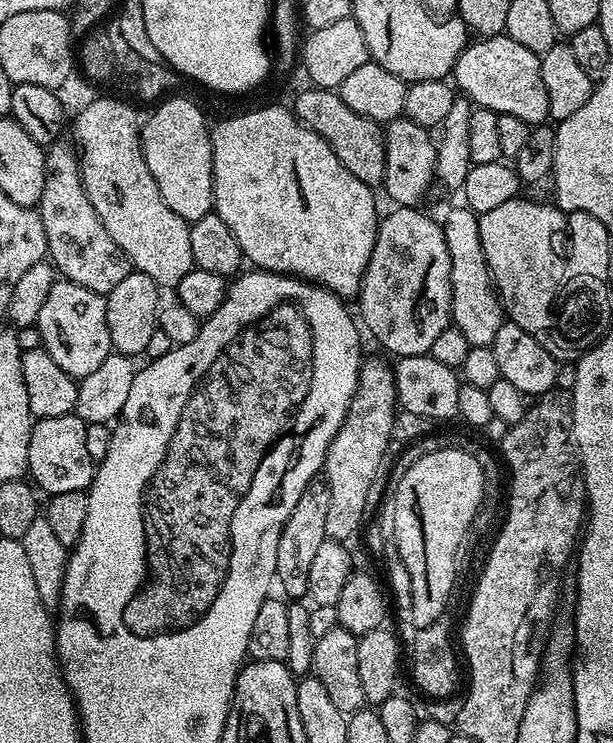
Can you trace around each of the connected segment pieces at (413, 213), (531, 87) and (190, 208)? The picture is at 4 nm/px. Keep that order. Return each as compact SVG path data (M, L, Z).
M396 206L391 209L393 212L388 217L379 221L376 229L376 241L374 242L374 250L370 254L370 262L364 271L364 281L360 283L360 291L358 293L358 301L360 300L360 316L364 319L363 327L372 331L372 336L385 348L388 352L393 352L393 357L401 356L422 356L428 353L430 346L434 346L434 338L438 338L438 334L442 334L444 328L449 327L452 318L452 283L450 282L450 254L446 246L446 238L444 237L443 227L439 223L435 224L430 217L416 206Z
M506 35L489 36L481 39L479 42L469 43L464 53L456 60L454 69L454 77L455 76L455 87L459 89L473 105L481 108L489 108L491 112L501 116L522 118L522 122L526 122L530 126L545 123L545 121L549 119L546 86L542 86L540 56L535 52L526 50L526 46L521 46L519 42L514 42Z
M173 95L155 105L152 117L142 124L142 143L146 166L158 182L166 206L186 221L202 218L214 208L212 186L212 138L210 124L204 121L204 112L192 100Z

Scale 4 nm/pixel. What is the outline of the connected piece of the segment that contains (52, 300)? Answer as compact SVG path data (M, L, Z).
M60 278L57 284L44 296L40 313L35 323L43 340L42 347L74 378L83 378L98 369L104 359L113 351L110 330L107 326L105 297L86 290L74 282Z

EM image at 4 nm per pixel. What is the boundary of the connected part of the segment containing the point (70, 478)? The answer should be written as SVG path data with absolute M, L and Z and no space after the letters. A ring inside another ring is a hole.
M75 413L33 423L28 447L28 472L36 480L35 485L48 492L47 495L74 493L91 487L96 466L86 449L86 428L87 424Z

